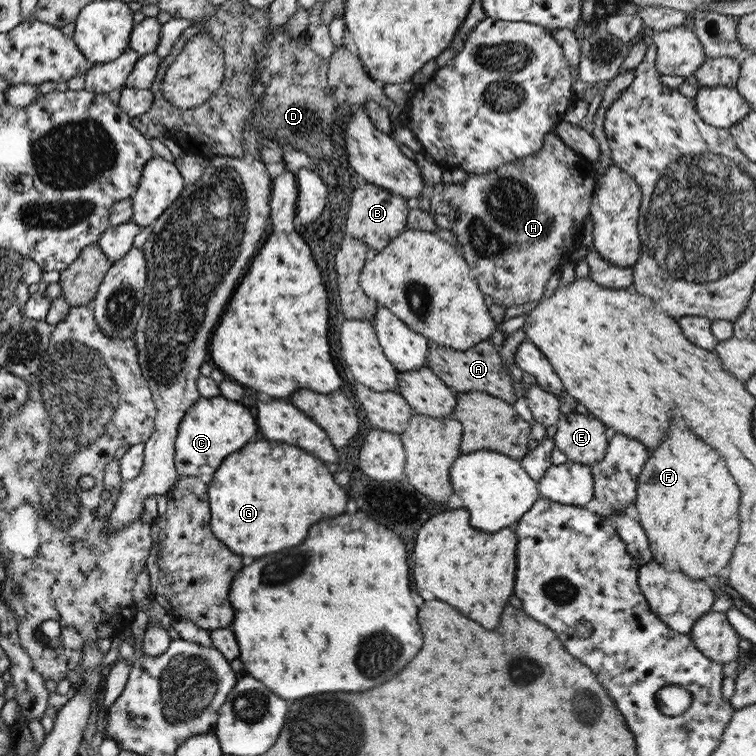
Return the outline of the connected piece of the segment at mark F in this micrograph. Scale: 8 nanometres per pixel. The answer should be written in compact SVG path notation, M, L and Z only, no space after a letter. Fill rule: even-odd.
M673 434L673 436L677 436L675 442L671 440L671 436L667 436L667 444L659 446L657 452L655 452L655 450L650 450L648 452L647 460L643 463L641 472L638 474L632 512L634 517L639 521L639 524L641 524L641 528L643 528L643 532L649 542L649 551L655 562L658 562L662 567L665 567L667 571L677 569L679 572L687 575L691 580L705 580L709 577L713 577L713 574L717 574L717 572L727 564L727 560L731 558L731 552L733 552L733 548L735 548L737 534L739 534L739 528L737 528L737 526L739 526L739 520L737 520L739 490L737 490L737 486L733 484L731 476L727 474L725 462L717 456L717 452L715 452L711 446L701 444L701 440L697 440L693 434Z

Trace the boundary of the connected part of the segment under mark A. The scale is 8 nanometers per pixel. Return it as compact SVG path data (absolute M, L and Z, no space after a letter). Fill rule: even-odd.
M482 340L464 351L458 351L443 345L429 345L426 366L432 373L435 373L435 376L439 377L439 380L443 381L443 384L446 384L454 392L481 391L512 405L515 402L512 379L507 366L502 363L497 348L489 340Z

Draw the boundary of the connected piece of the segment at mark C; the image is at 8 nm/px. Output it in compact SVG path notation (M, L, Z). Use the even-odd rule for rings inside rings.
M221 396L209 400L199 398L185 411L178 424L173 457L177 476L211 478L221 460L247 444L253 434L257 434L257 426L247 408Z

